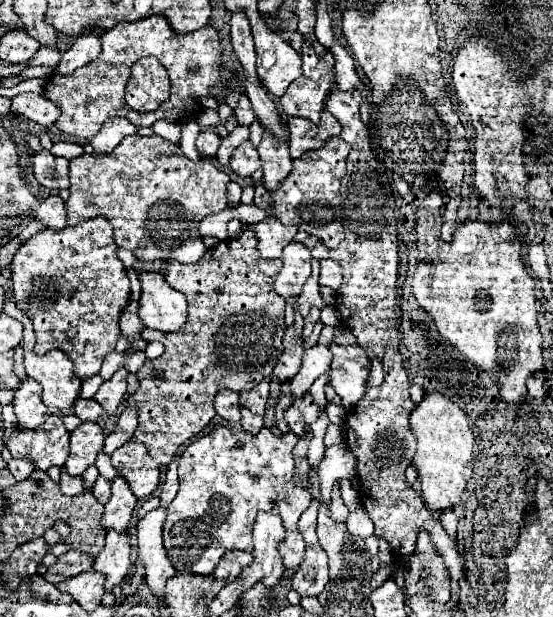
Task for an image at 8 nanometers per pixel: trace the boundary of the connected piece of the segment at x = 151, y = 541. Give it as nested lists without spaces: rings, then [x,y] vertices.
[[[158,508],[148,512],[138,522],[138,554],[146,564],[146,584],[150,592],[160,600],[164,600],[166,580],[176,574],[162,546],[164,518],[166,518],[166,510]]]

